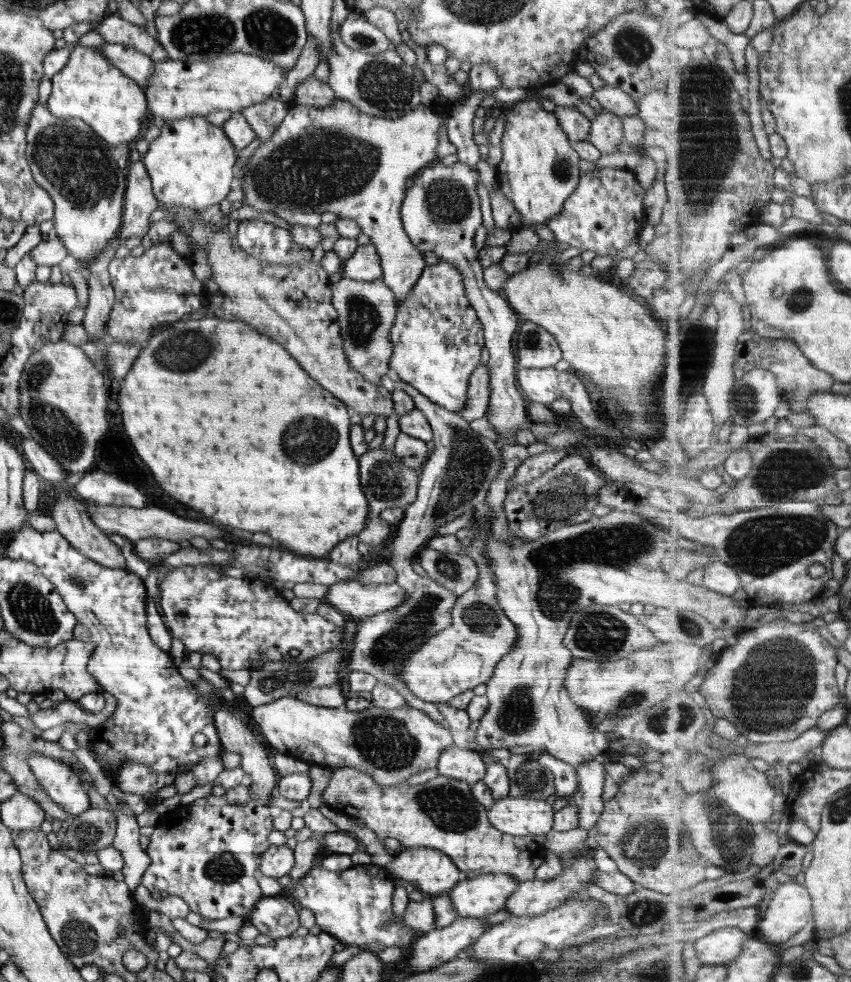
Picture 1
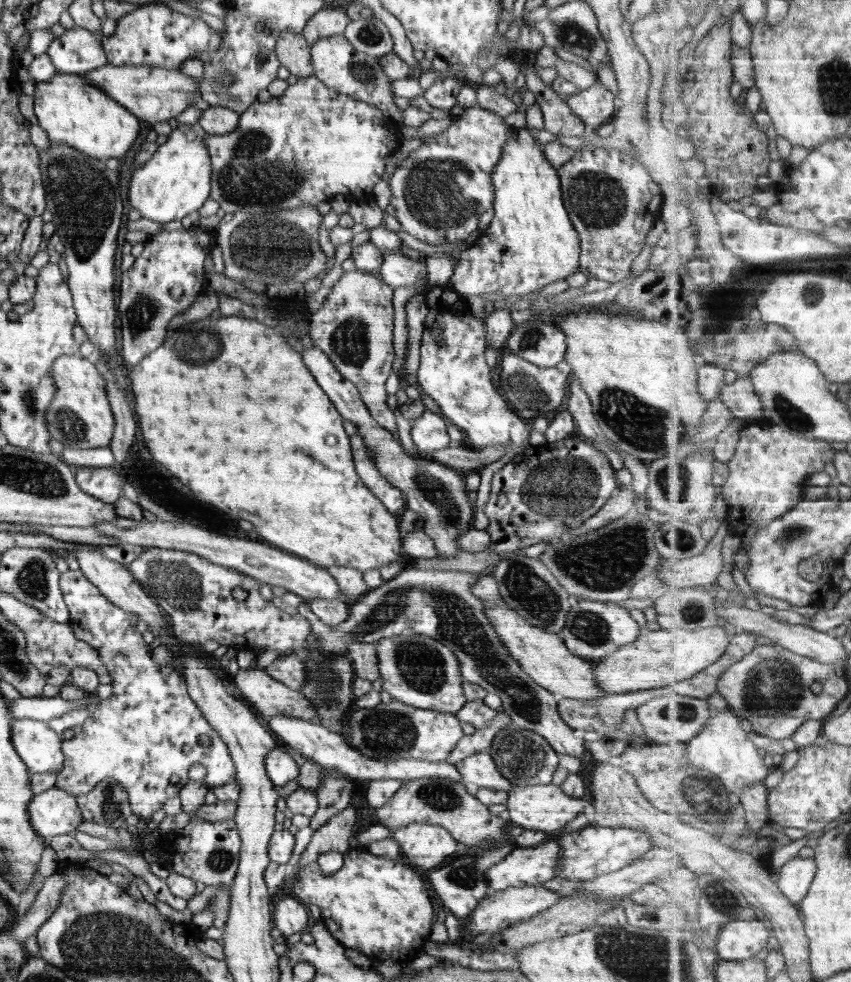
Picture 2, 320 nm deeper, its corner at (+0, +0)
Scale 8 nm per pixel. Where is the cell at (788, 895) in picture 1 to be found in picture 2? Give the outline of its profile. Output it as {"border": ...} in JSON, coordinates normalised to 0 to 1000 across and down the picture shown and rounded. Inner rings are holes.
{"border":[[[937,872],[925,878],[913,892],[919,908],[940,923],[952,911],[964,887],[959,873]]]}

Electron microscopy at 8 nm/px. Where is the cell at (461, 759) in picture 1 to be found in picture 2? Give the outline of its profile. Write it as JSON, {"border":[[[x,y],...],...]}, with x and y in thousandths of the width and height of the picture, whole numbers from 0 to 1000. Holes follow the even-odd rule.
{"border":[[[573,766],[556,768],[535,779],[541,785],[543,797],[556,804],[575,802],[602,805],[605,802],[595,791],[589,789]]]}

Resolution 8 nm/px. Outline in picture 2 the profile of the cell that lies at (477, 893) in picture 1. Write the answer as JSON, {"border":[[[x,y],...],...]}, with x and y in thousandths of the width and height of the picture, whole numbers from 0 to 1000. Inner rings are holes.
{"border":[[[651,854],[627,864],[605,862],[590,878],[571,886],[569,894],[576,908],[633,901],[651,894],[656,873],[658,858]]]}

